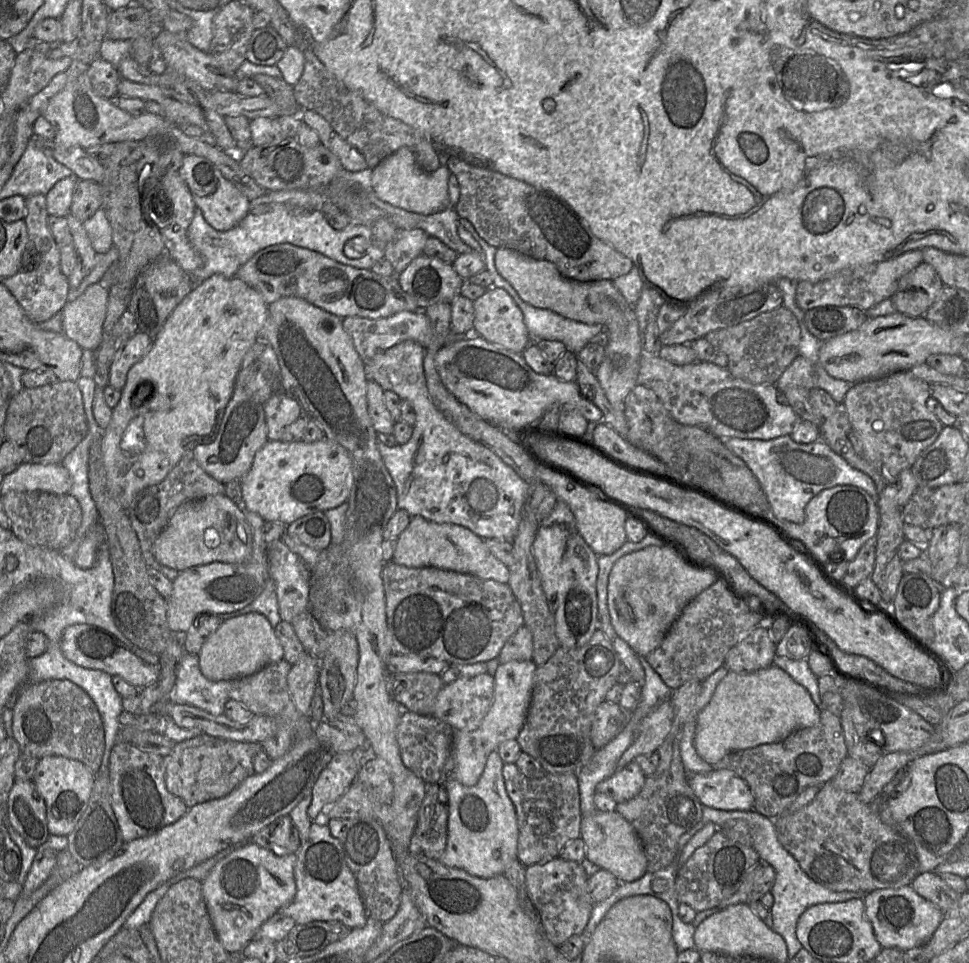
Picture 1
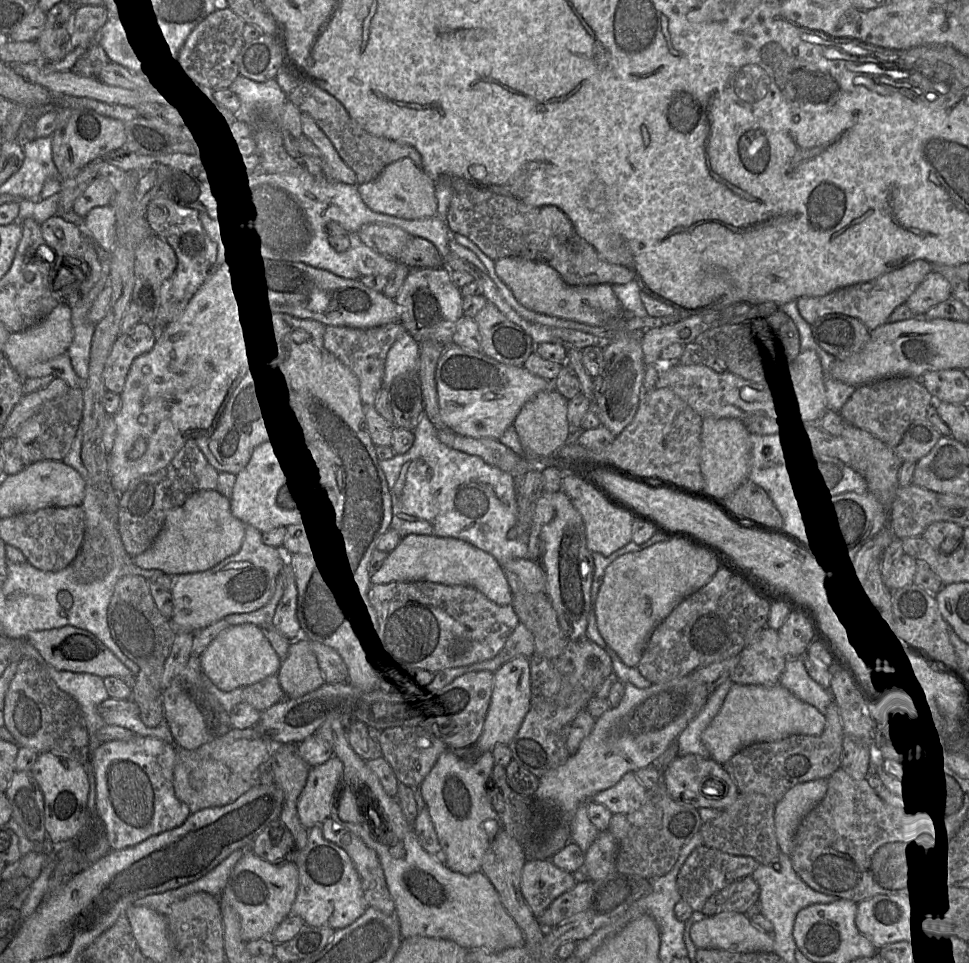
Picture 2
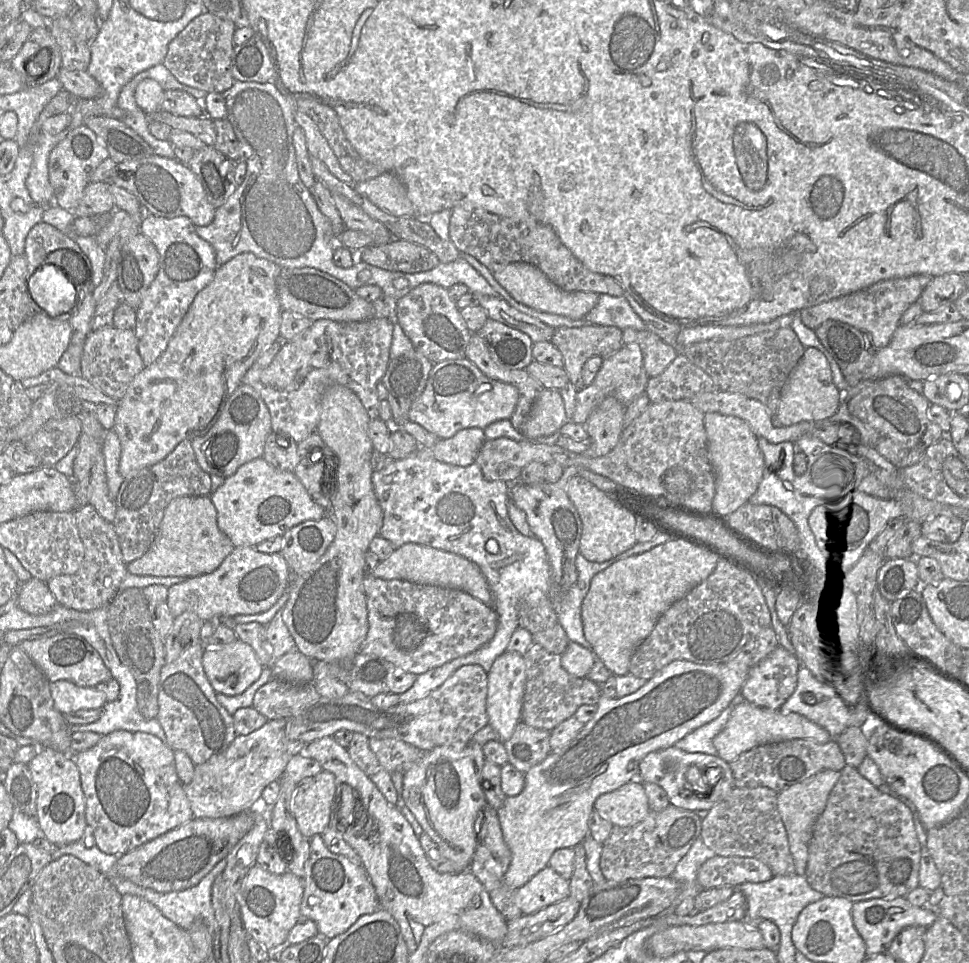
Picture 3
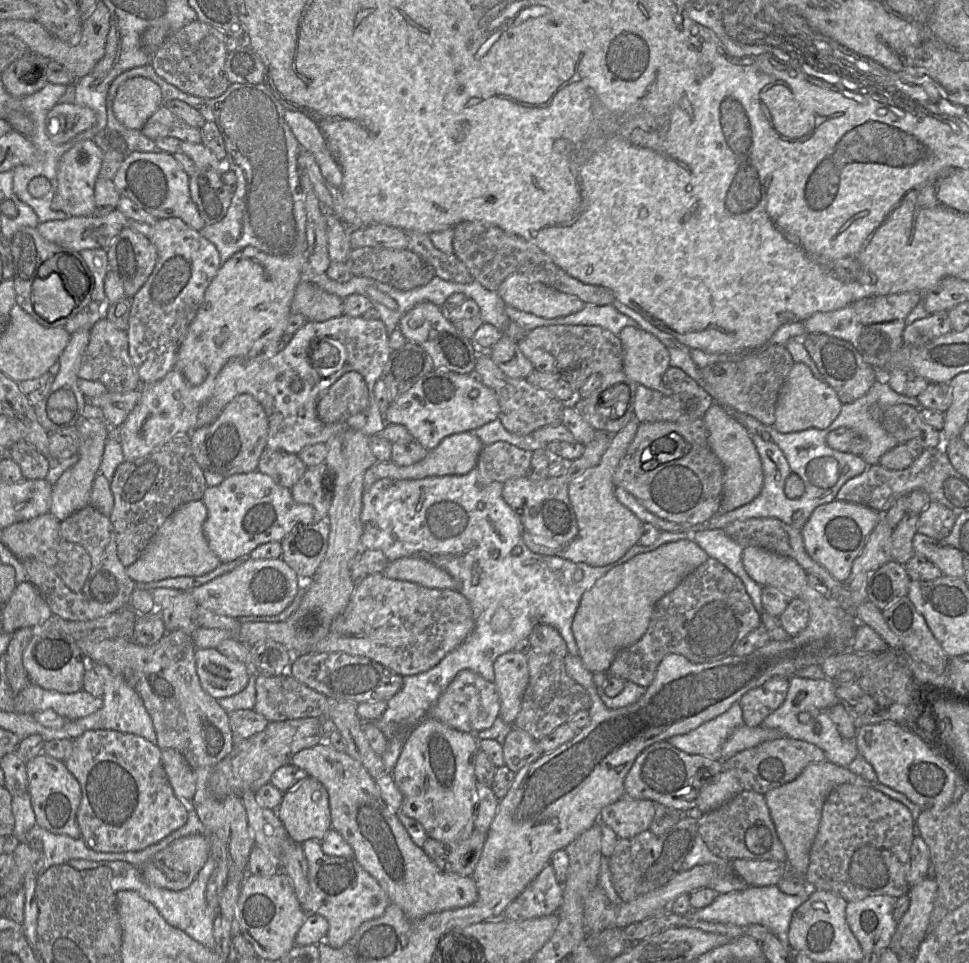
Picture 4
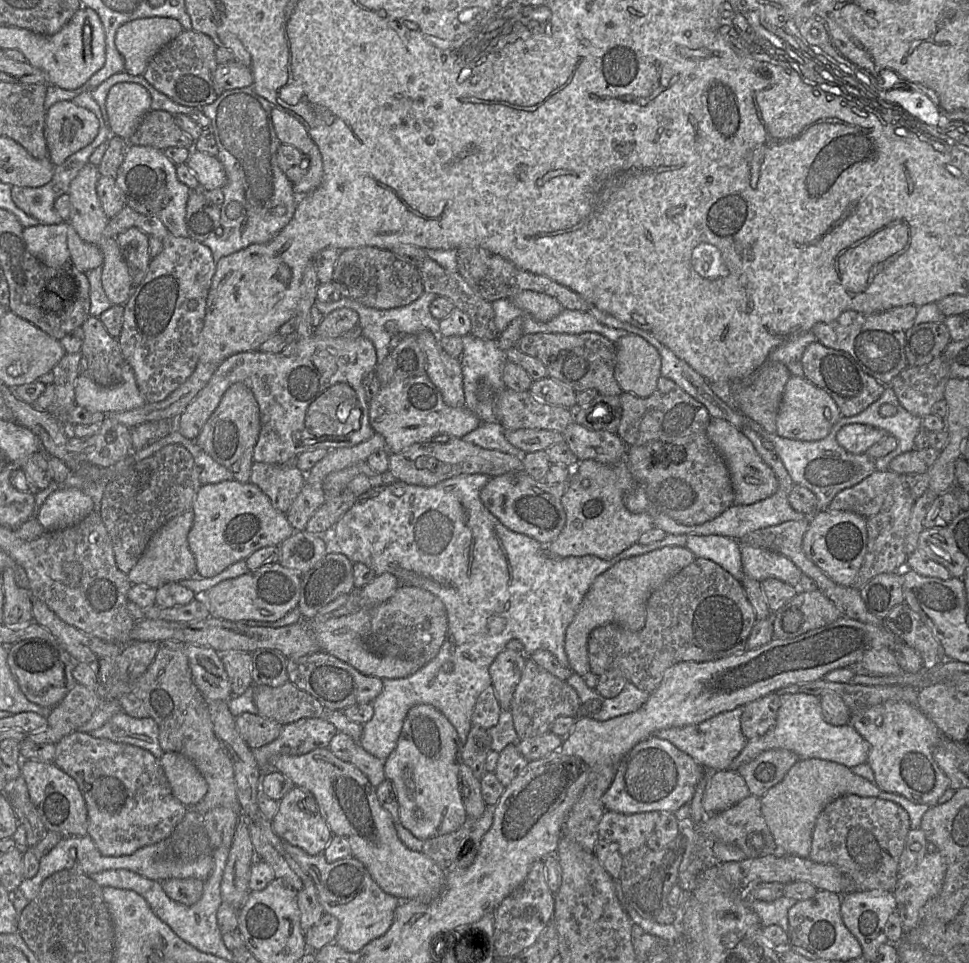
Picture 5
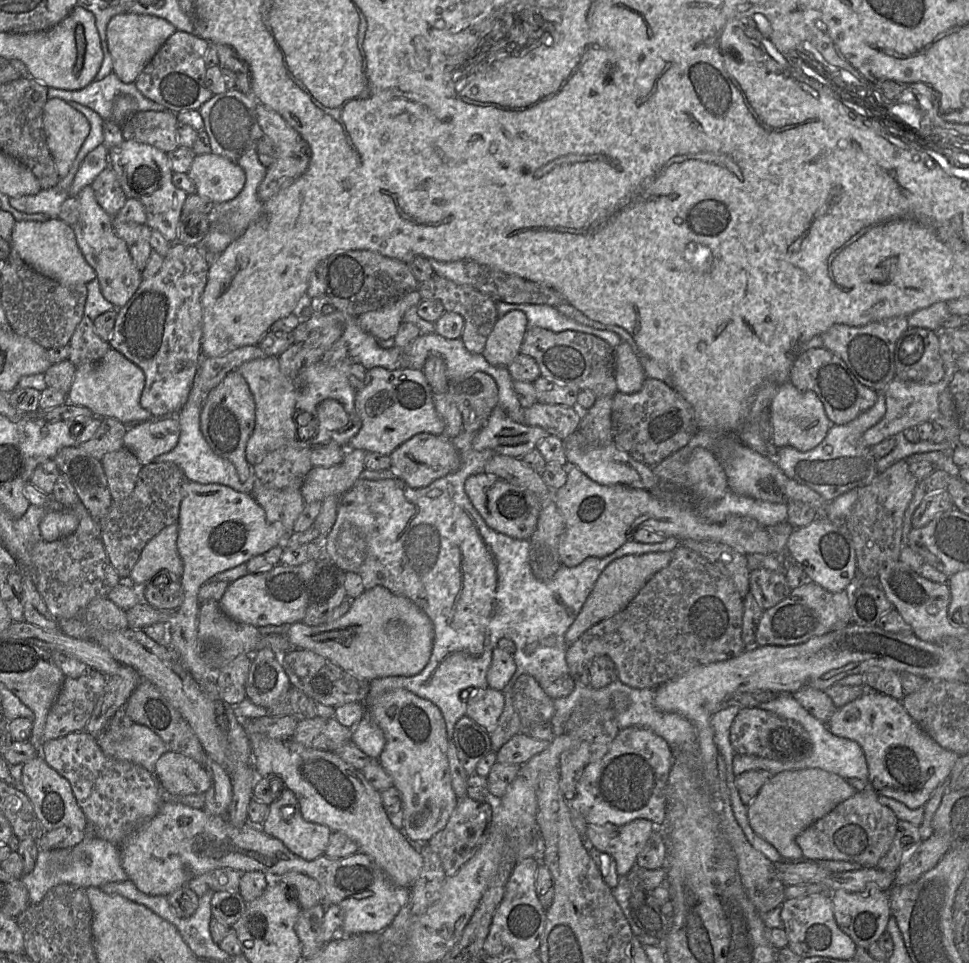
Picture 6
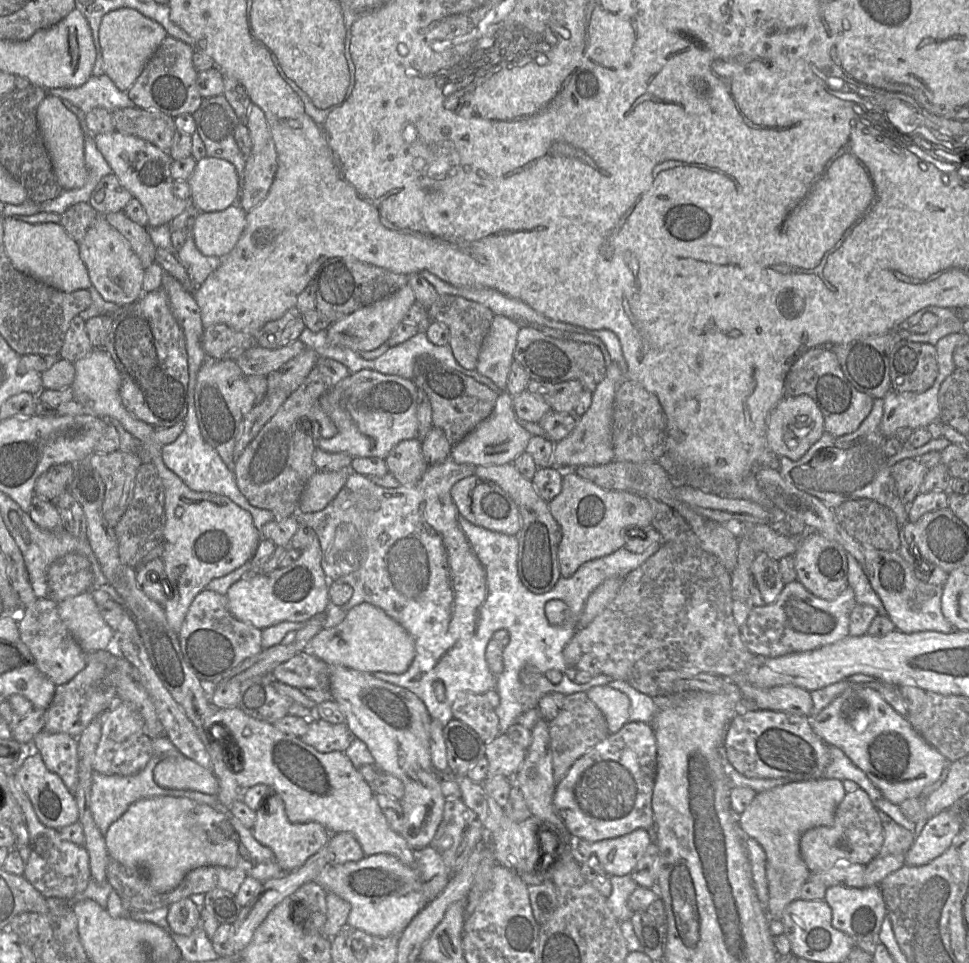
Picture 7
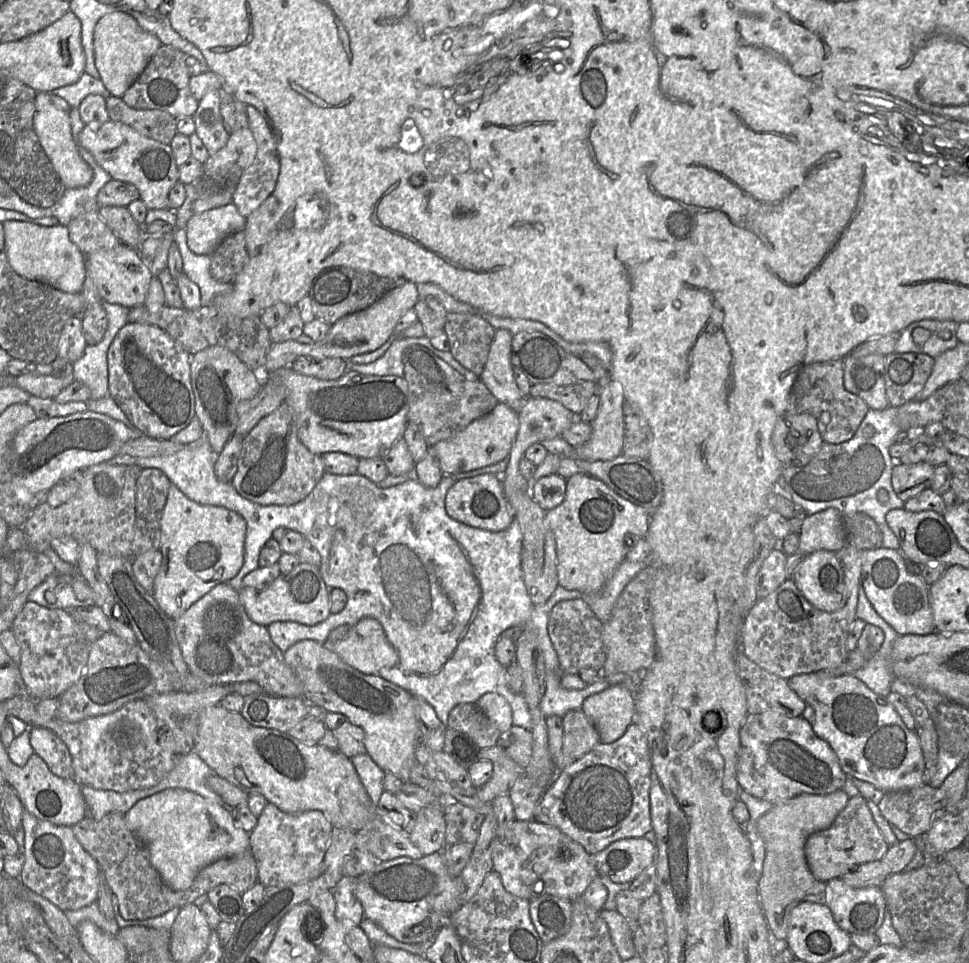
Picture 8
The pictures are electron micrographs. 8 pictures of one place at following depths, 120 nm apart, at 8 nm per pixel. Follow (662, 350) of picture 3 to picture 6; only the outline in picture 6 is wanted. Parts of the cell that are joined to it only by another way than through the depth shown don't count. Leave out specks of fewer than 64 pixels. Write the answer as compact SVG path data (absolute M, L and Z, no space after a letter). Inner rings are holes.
M622 340L613 349L613 359L617 391L624 394L633 394L640 391L647 377L640 358L632 346Z

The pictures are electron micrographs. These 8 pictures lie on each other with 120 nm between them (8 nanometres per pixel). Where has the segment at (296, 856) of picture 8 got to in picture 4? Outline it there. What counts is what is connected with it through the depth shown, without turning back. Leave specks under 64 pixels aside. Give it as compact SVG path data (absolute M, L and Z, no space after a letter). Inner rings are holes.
M306 778L283 795L277 816L288 836L296 843L307 840L322 841L331 828L329 796L326 788L316 779Z

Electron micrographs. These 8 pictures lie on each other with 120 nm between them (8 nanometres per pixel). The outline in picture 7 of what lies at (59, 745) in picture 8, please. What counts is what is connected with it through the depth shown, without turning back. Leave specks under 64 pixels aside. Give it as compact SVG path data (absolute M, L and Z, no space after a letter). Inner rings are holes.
M38 732L32 739L50 771L58 774L75 794L78 784L78 740L65 733Z

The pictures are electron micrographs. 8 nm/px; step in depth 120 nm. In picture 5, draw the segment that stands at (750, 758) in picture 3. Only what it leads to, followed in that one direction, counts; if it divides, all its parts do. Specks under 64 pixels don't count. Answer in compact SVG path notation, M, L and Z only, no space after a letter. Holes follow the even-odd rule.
M772 749L741 765L737 773L744 779L750 795L760 798L782 781L798 761L799 757L792 751Z

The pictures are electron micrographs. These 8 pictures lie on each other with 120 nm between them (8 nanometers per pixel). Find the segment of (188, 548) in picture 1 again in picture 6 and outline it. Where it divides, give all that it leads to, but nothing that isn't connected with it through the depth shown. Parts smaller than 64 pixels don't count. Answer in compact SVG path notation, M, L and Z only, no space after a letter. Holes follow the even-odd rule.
M178 523L163 528L143 548L140 557L129 574L134 586L143 587L161 570L177 577L183 573L183 562L177 550Z

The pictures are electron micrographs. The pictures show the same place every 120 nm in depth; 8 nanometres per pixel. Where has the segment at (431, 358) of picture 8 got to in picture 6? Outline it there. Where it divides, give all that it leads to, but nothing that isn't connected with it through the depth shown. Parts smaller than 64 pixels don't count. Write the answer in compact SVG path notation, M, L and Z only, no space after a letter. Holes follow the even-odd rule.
M484 372L448 379L447 393L461 412L462 430L468 433L476 433L485 425L498 402L496 382Z

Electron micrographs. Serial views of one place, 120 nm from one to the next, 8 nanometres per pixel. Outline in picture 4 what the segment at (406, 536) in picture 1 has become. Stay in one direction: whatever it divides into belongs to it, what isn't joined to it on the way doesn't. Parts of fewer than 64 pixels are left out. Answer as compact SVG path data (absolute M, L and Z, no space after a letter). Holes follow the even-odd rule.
M402 557L389 562L382 574L393 580L408 581L427 588L456 589L449 573L419 557Z

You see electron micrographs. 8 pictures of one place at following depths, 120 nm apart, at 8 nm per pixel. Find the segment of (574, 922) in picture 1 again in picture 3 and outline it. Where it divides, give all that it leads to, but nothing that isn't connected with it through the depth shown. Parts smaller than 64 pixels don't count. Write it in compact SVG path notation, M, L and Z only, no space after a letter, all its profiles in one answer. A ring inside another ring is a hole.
M546 866L515 892L514 902L522 915L529 915L567 897L569 880Z

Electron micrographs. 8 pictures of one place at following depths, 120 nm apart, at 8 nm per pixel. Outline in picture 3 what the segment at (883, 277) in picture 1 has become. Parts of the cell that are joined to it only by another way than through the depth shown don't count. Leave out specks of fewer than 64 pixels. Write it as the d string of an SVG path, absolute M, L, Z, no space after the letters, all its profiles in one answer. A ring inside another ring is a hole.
M918 274L879 281L857 292L802 309L799 311L799 317L802 323L813 331L827 320L847 323L868 333L874 348L879 350L891 342L894 332L900 326L901 316L913 303L918 301L932 278L930 275Z

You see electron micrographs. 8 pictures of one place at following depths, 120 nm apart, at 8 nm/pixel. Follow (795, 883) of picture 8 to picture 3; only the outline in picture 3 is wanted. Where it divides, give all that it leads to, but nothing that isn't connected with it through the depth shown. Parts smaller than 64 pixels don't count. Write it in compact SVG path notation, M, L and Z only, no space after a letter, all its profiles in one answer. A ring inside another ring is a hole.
M822 771L777 793L777 809L787 833L789 851L794 863L794 873L800 876L805 875L808 844L812 837L814 823L824 810L829 794L839 777L839 771Z

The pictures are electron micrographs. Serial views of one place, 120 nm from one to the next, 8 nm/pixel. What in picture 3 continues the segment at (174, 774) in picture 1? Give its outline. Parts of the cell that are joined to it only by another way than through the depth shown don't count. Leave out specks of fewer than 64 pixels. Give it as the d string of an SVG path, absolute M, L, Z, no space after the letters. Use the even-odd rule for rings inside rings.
M268 720L260 729L248 735L237 735L224 752L195 765L192 781L184 785L194 818L229 817L255 809L260 804L264 788L278 781L291 758L300 754L306 746L301 741L287 738L286 720Z

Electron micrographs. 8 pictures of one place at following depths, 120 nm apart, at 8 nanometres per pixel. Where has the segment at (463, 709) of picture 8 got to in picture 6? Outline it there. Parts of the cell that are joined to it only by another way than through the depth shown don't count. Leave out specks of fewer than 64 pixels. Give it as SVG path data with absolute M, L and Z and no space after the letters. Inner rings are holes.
M487 688L474 689L467 699L469 690L461 693L461 699L466 702L466 715L489 734L497 727L499 717L504 707L504 696L501 691Z

